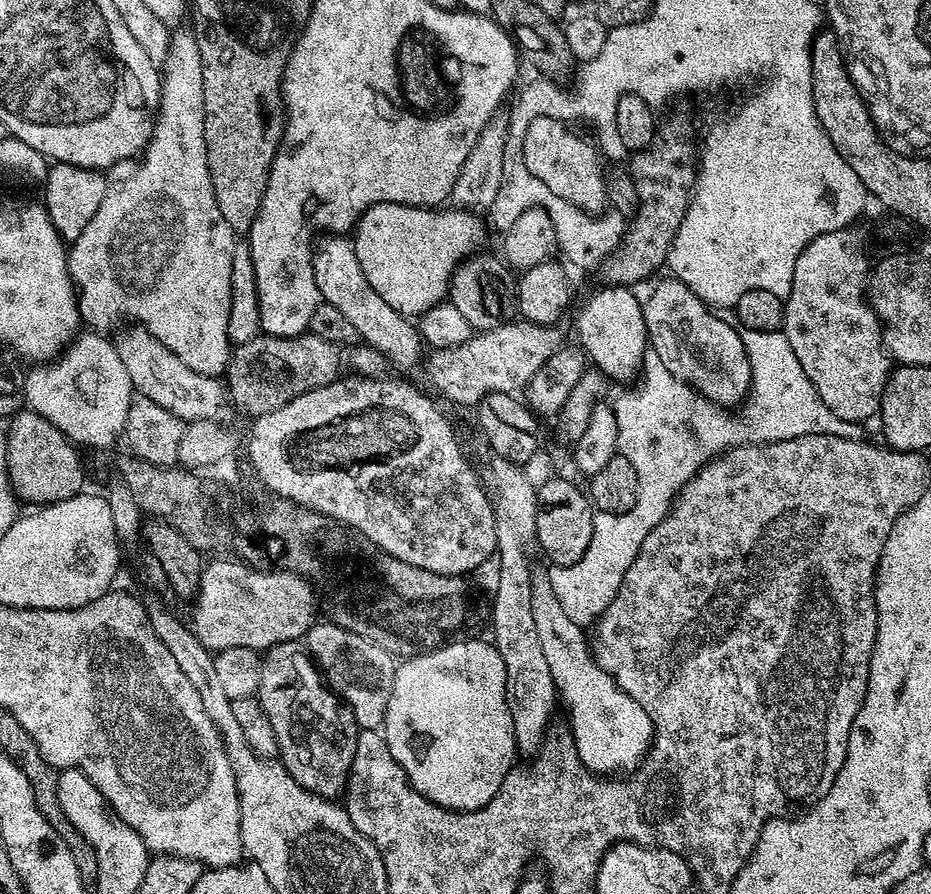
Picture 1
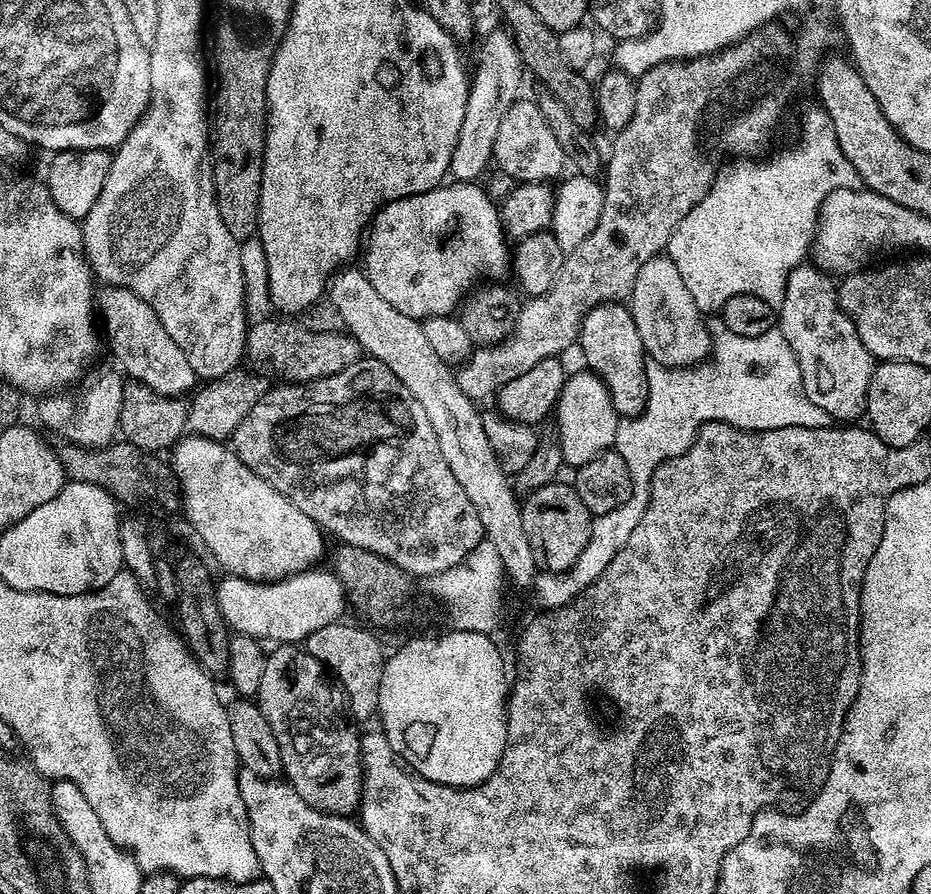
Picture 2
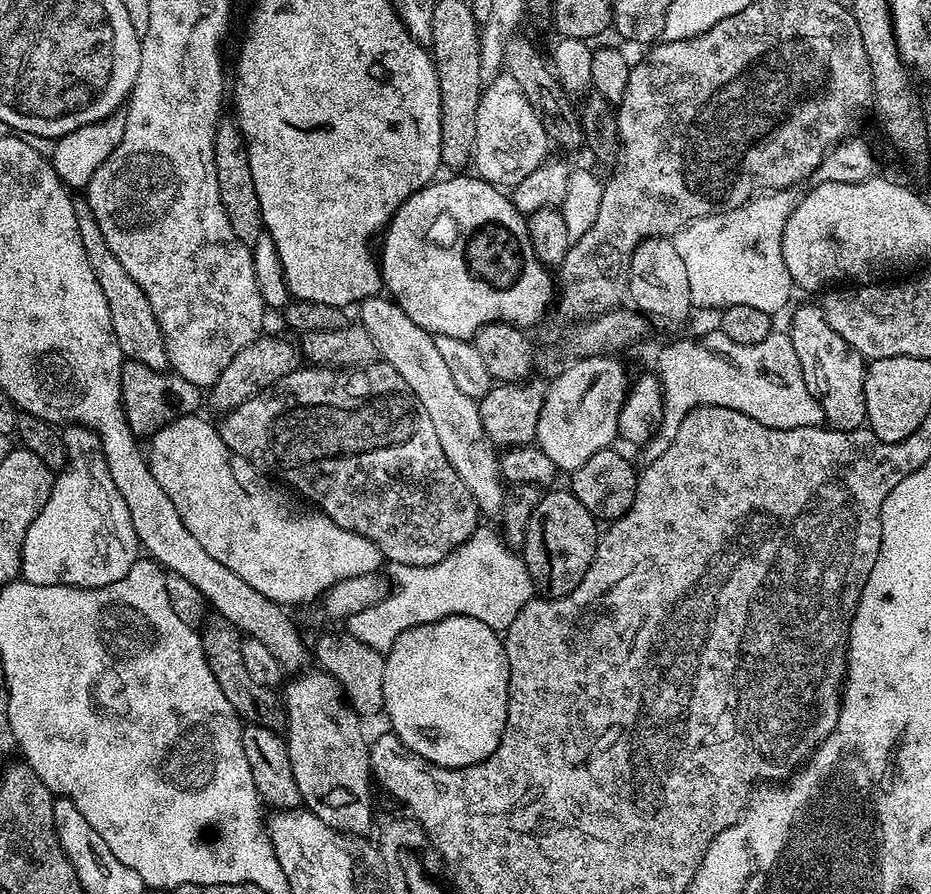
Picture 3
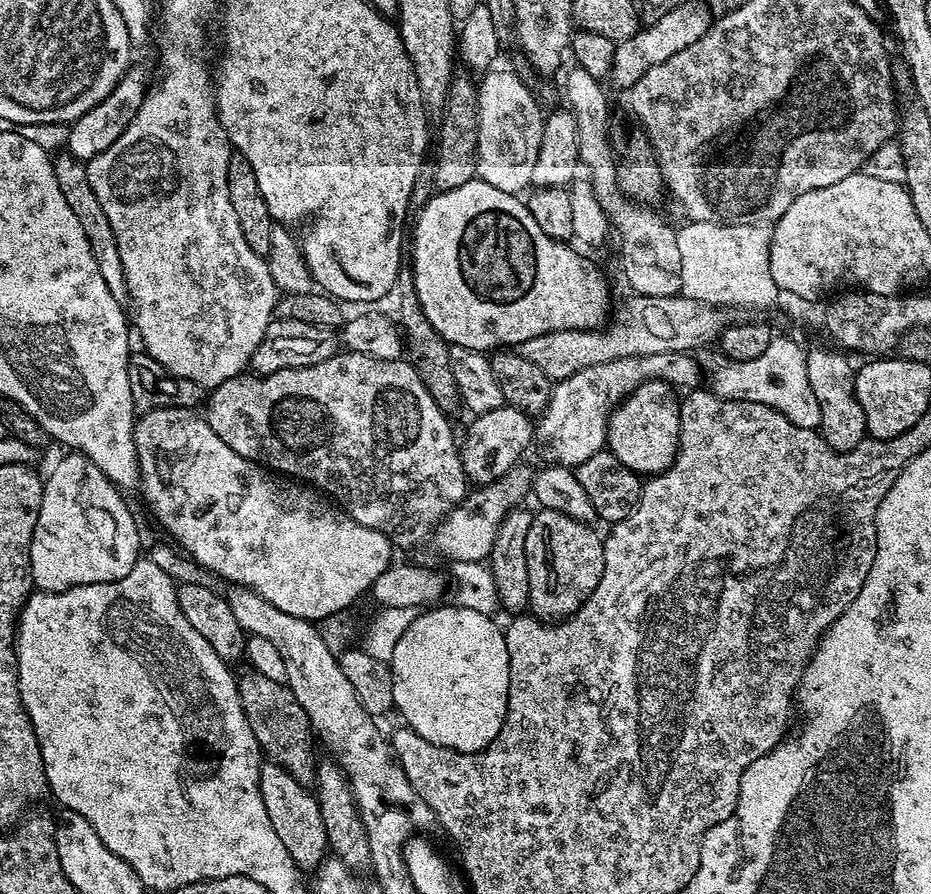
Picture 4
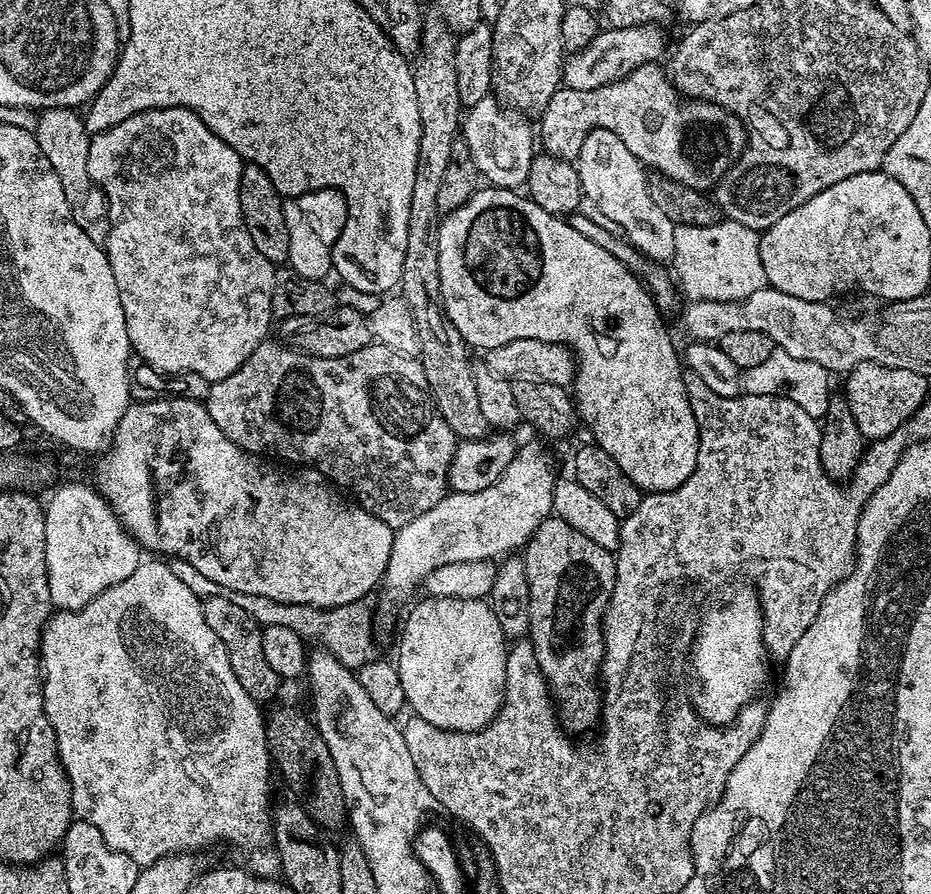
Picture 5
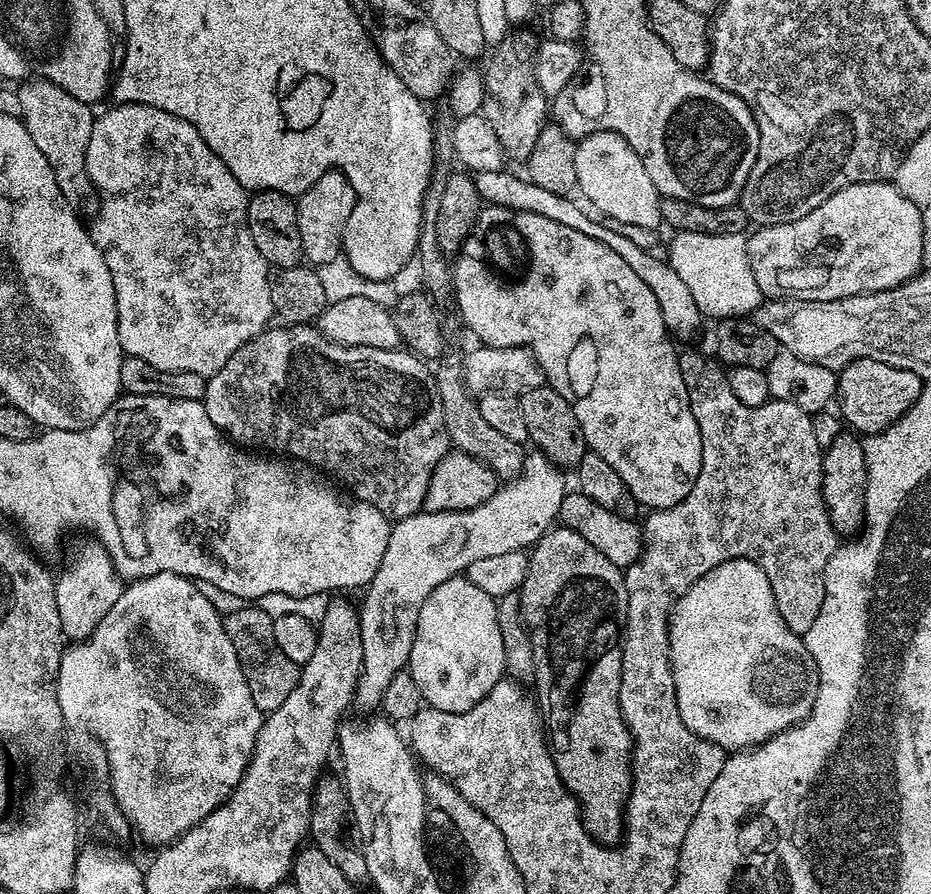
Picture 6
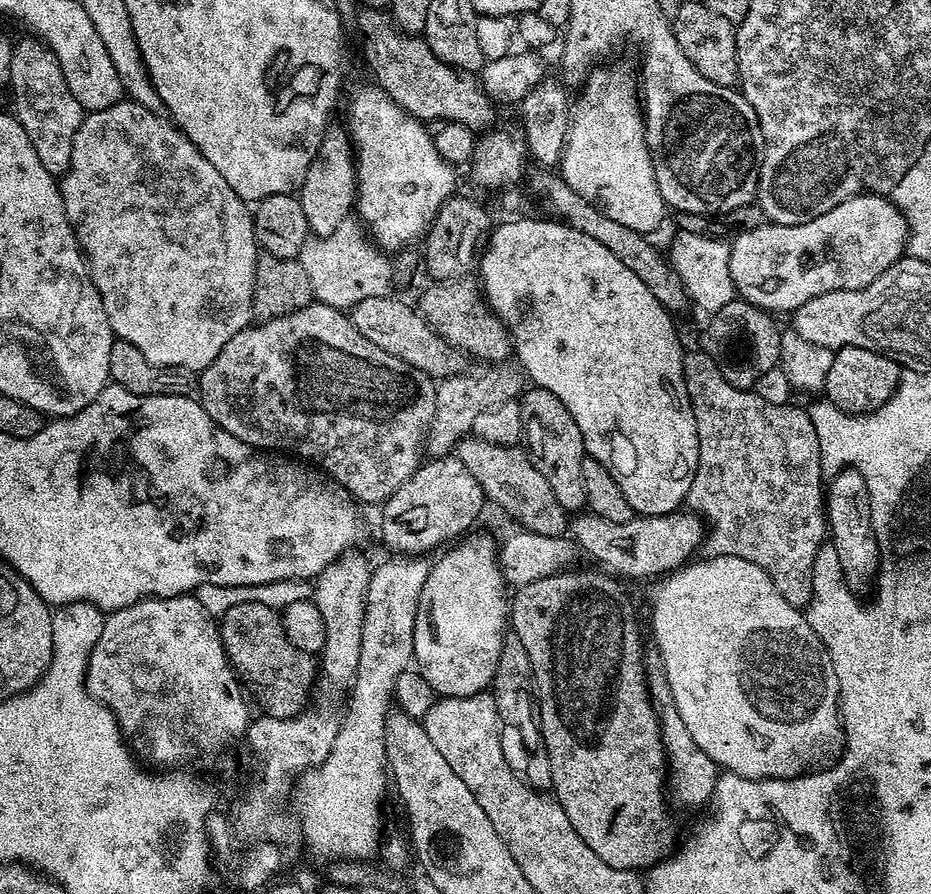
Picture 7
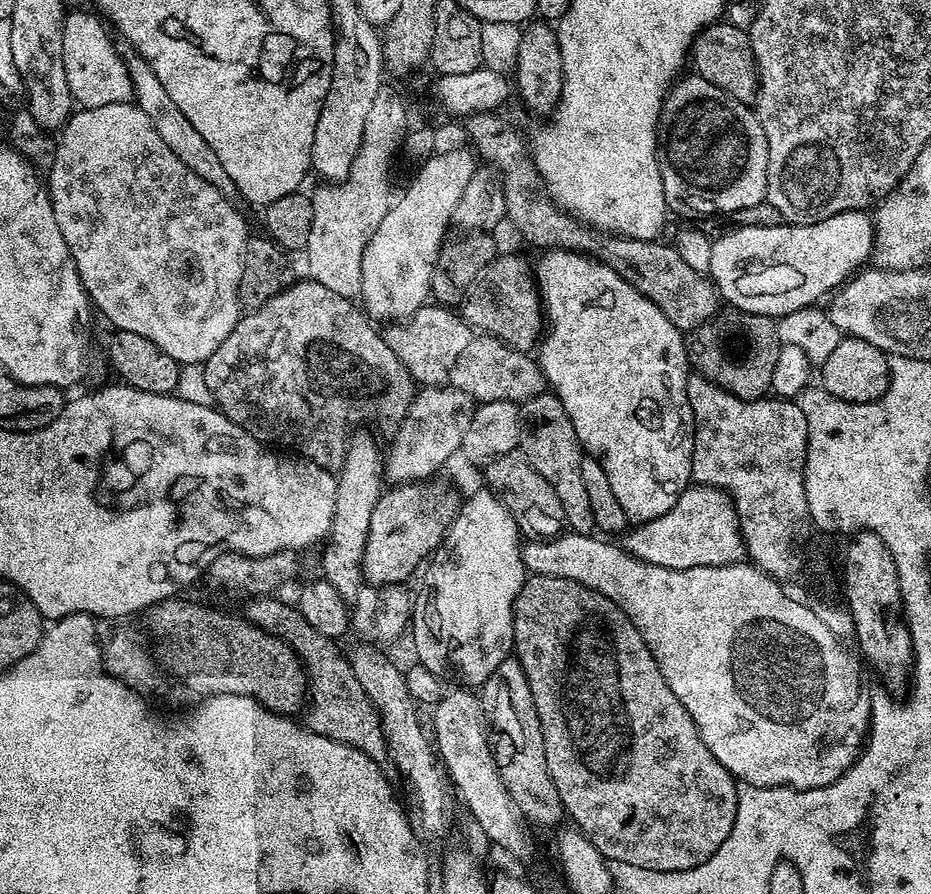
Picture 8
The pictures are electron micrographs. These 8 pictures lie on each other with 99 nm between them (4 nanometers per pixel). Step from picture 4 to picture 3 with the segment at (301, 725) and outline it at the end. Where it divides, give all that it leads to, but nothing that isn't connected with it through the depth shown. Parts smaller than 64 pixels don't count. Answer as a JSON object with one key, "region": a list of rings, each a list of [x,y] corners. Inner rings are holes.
{"region":[[[208,614],[205,615],[199,634],[204,653],[210,662],[210,670],[214,670],[214,678],[218,678],[218,686],[222,686],[222,694],[226,694],[226,702],[234,706],[241,721],[250,724],[265,724],[268,728],[277,730],[283,729],[286,717],[281,697],[273,689],[254,682],[254,678],[246,674],[246,665],[242,663],[242,650],[240,649],[242,633],[226,618]]]}

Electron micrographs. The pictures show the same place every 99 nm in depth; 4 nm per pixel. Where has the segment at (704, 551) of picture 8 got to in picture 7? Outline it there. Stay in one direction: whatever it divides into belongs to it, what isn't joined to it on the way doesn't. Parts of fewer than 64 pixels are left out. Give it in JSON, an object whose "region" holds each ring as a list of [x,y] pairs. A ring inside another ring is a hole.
{"region":[[[585,510],[573,515],[570,520],[570,539],[577,549],[583,553],[585,551],[592,559],[597,560],[594,561],[597,565],[603,566],[611,575],[623,578],[625,581],[648,580],[651,576],[658,578],[663,574],[674,572],[691,561],[697,555],[696,551],[698,553],[701,551],[705,535],[704,521],[691,510],[668,512],[665,516],[636,514],[630,522],[606,522],[606,518],[598,518],[598,514]]]}

